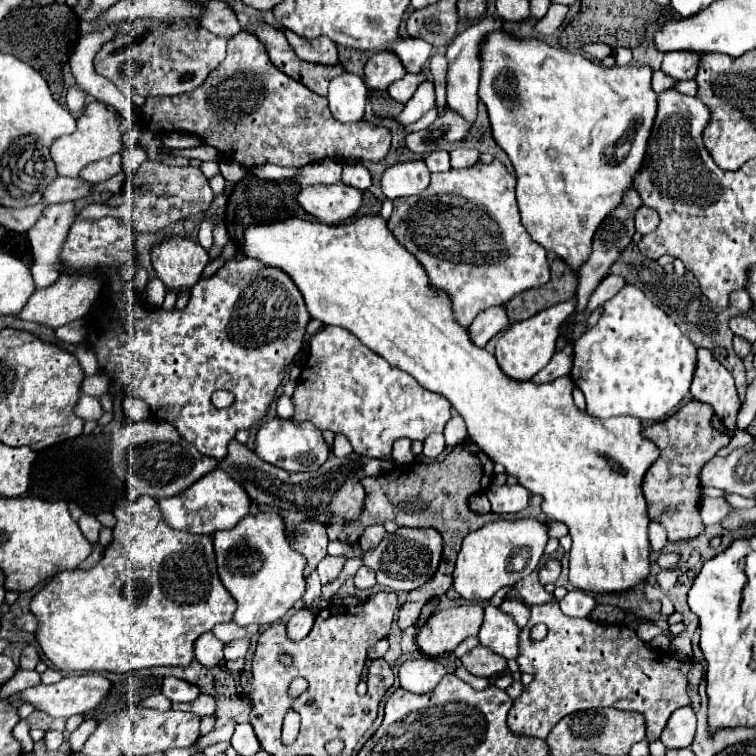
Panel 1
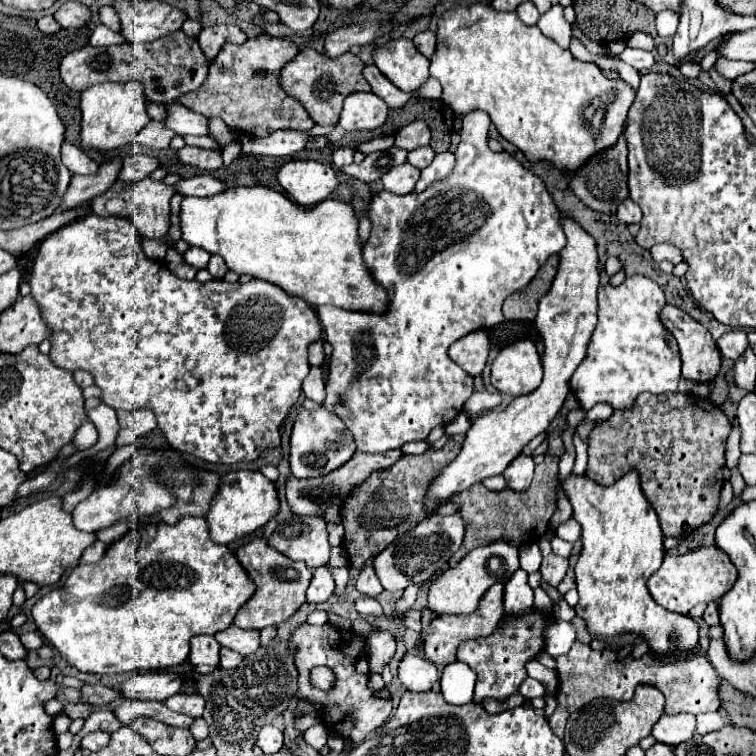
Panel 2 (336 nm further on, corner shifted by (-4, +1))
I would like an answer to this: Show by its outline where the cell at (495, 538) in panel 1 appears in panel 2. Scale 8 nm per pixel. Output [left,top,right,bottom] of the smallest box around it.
[427,541,519,615]

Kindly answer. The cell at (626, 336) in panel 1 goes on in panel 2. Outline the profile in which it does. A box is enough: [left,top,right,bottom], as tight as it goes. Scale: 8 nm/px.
[571,275,681,409]

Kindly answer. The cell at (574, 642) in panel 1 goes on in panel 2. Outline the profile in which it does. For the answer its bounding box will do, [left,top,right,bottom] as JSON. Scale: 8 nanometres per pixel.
[547,641,719,737]

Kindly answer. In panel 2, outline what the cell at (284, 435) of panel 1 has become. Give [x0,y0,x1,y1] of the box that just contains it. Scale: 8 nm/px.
[289,407,355,477]

